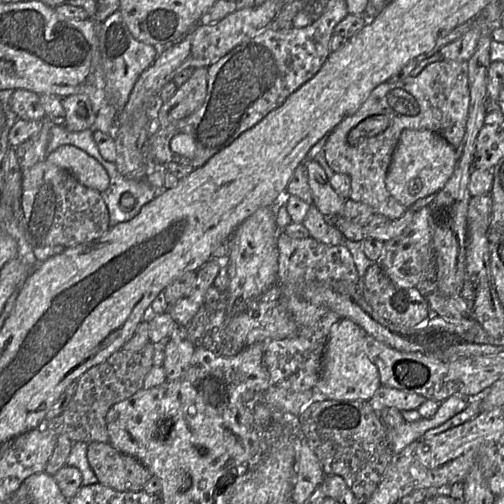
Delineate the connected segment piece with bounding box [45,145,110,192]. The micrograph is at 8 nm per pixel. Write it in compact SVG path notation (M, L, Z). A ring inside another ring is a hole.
M59 146L50 152L45 160L68 170L81 184L88 188L103 192L109 186L110 177L103 165L75 146Z

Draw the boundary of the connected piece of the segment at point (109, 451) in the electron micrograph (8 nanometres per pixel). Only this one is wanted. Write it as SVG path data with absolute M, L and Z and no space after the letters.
M92 442L87 444L87 460L98 483L123 492L143 491L152 474L140 461L116 450L110 443Z

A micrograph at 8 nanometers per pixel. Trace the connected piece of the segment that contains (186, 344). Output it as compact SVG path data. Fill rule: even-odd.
M189 339L180 342L166 341L162 365L166 381L178 380L188 371L195 349L196 347Z

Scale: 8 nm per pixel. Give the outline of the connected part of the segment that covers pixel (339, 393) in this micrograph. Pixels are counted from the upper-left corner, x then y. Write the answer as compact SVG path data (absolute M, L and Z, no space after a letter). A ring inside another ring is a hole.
M342 318L331 329L324 355L322 373L314 385L315 393L320 393L327 399L354 401L369 400L373 397L380 383L376 366L369 360L362 349L364 330L354 321Z

